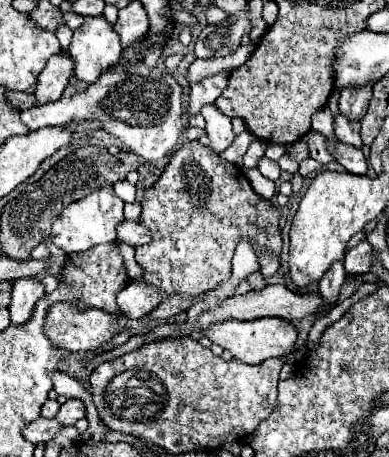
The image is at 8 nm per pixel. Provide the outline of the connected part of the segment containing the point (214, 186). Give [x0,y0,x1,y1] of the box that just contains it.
[135,142,281,296]

